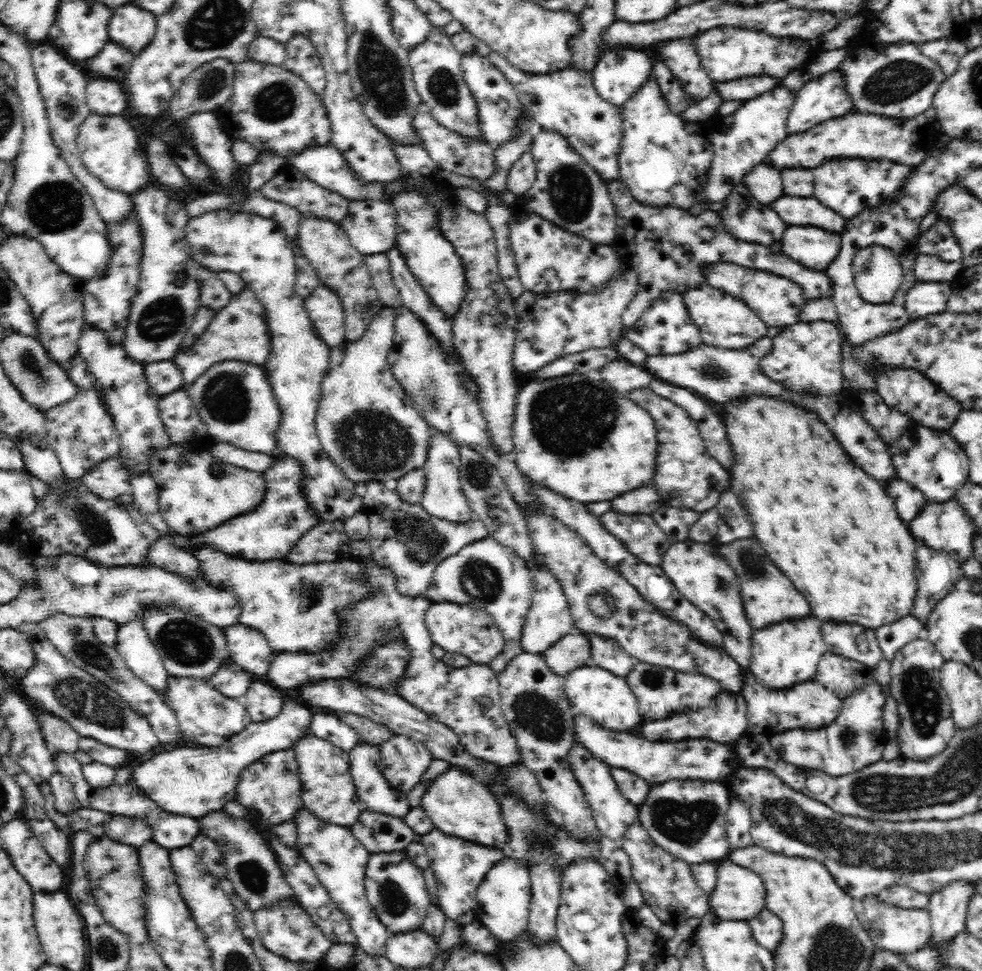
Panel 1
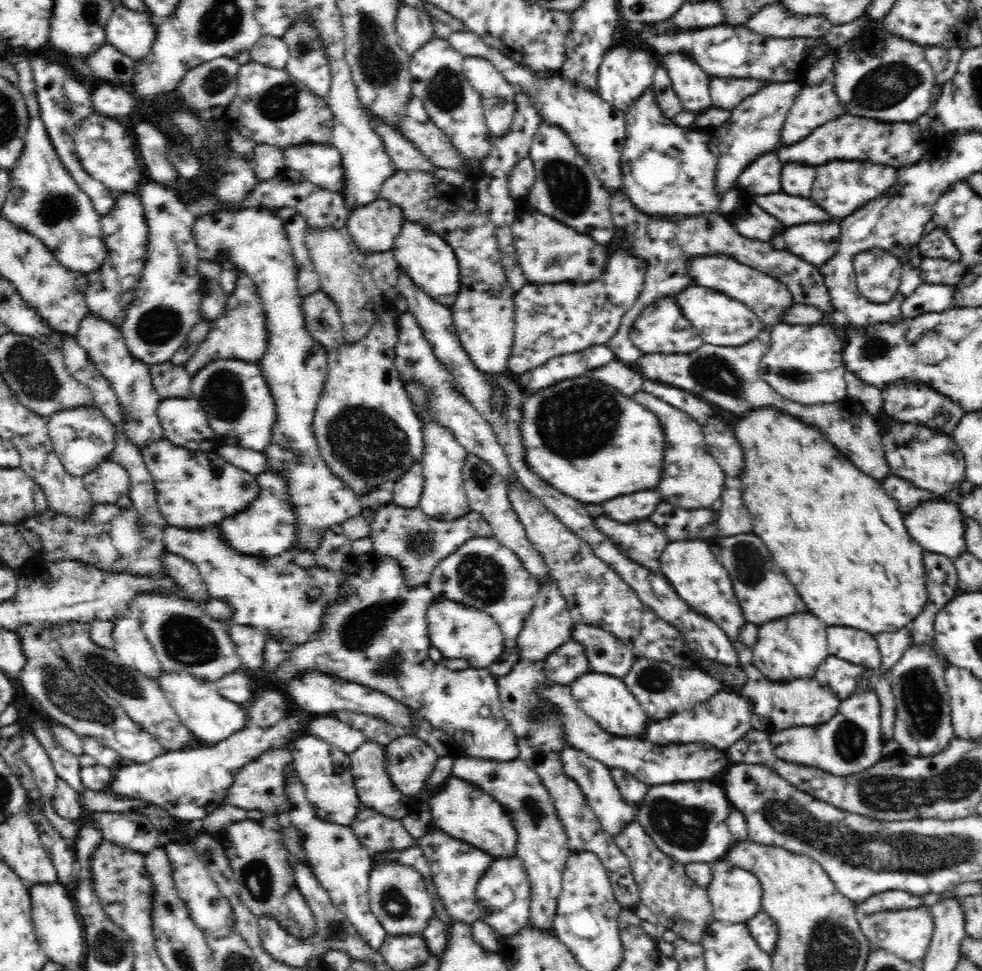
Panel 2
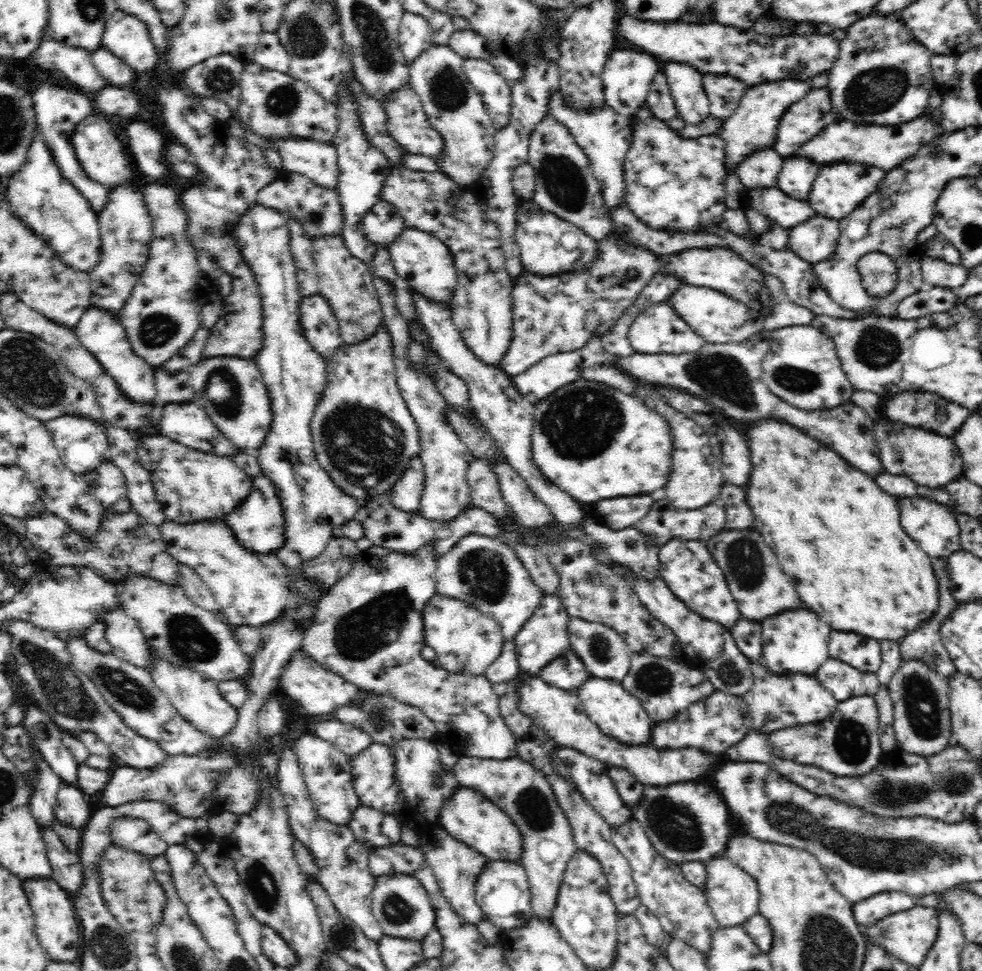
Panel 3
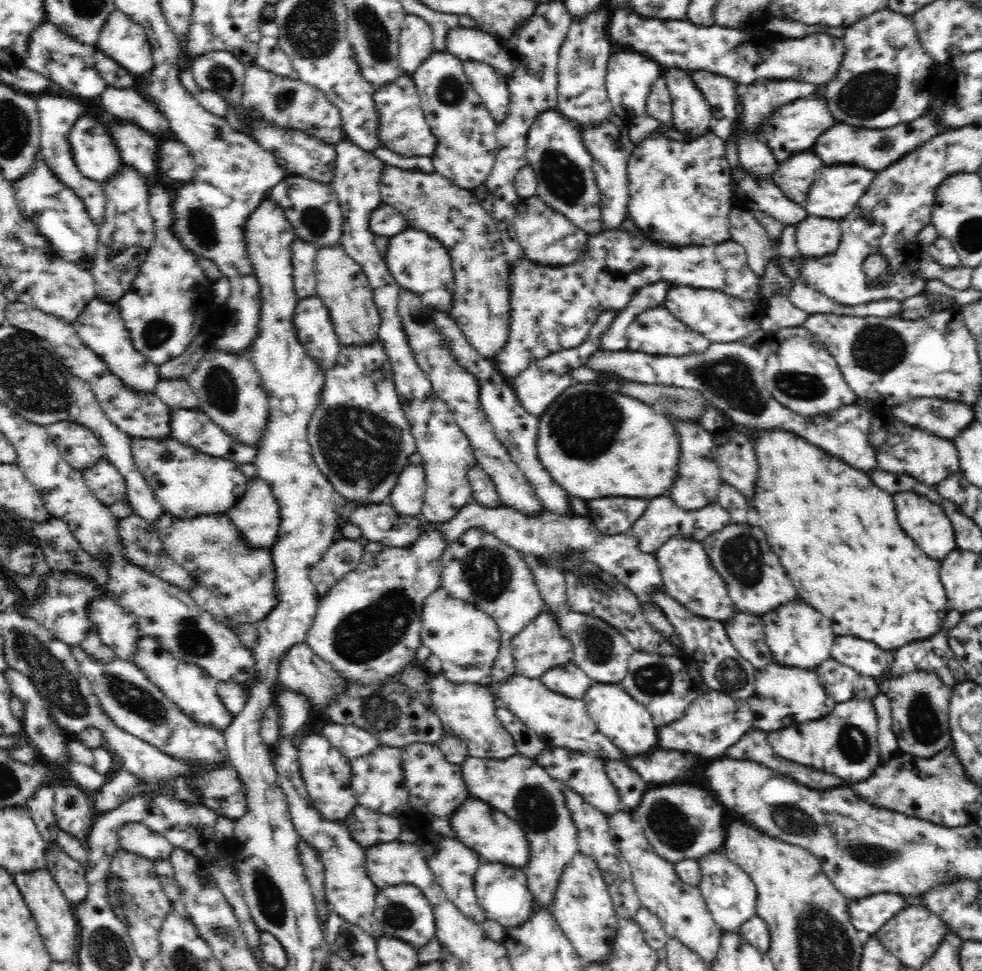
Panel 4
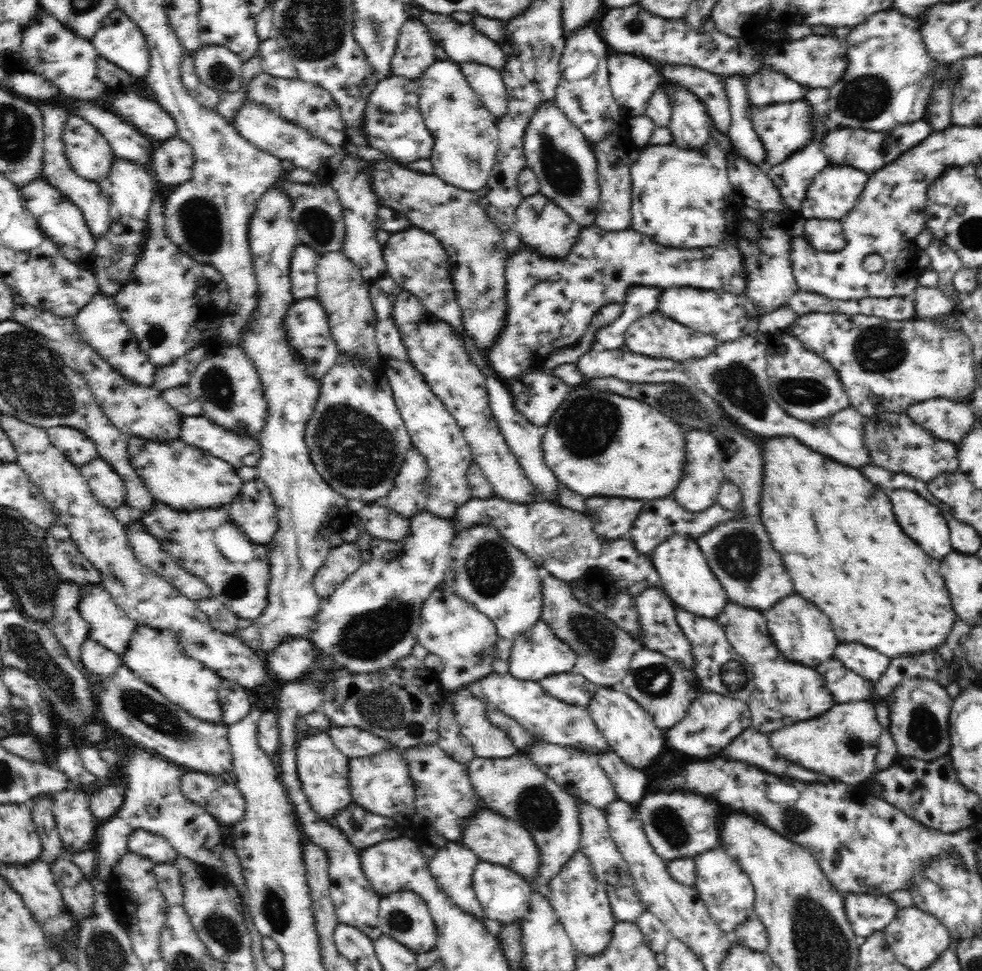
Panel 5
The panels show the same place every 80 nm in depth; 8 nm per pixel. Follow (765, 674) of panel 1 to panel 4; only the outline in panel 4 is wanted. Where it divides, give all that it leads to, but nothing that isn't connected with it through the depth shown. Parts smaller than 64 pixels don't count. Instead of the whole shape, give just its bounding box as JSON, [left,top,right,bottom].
[761,600,836,670]

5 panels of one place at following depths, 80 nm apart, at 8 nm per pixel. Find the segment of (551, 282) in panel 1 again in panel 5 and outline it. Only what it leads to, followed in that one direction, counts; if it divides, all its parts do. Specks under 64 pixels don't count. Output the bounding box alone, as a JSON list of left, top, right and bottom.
[515,192,581,258]

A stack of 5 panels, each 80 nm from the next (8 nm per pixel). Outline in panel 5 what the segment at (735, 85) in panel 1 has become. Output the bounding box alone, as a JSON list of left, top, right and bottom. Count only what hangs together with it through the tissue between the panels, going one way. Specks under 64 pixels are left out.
[659,64,730,133]

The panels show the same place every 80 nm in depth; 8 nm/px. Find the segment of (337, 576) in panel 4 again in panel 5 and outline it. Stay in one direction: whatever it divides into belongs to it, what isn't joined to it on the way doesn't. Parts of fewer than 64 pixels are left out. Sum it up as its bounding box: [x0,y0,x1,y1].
[314,543,362,600]

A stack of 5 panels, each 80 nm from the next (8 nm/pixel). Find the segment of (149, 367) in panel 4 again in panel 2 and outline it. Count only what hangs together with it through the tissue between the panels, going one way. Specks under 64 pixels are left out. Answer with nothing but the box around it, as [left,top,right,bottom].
[75,312,164,448]

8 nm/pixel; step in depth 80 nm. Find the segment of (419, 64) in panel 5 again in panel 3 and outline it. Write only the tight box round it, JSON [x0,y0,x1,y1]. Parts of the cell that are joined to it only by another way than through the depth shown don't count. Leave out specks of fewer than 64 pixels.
[398,14,433,66]

